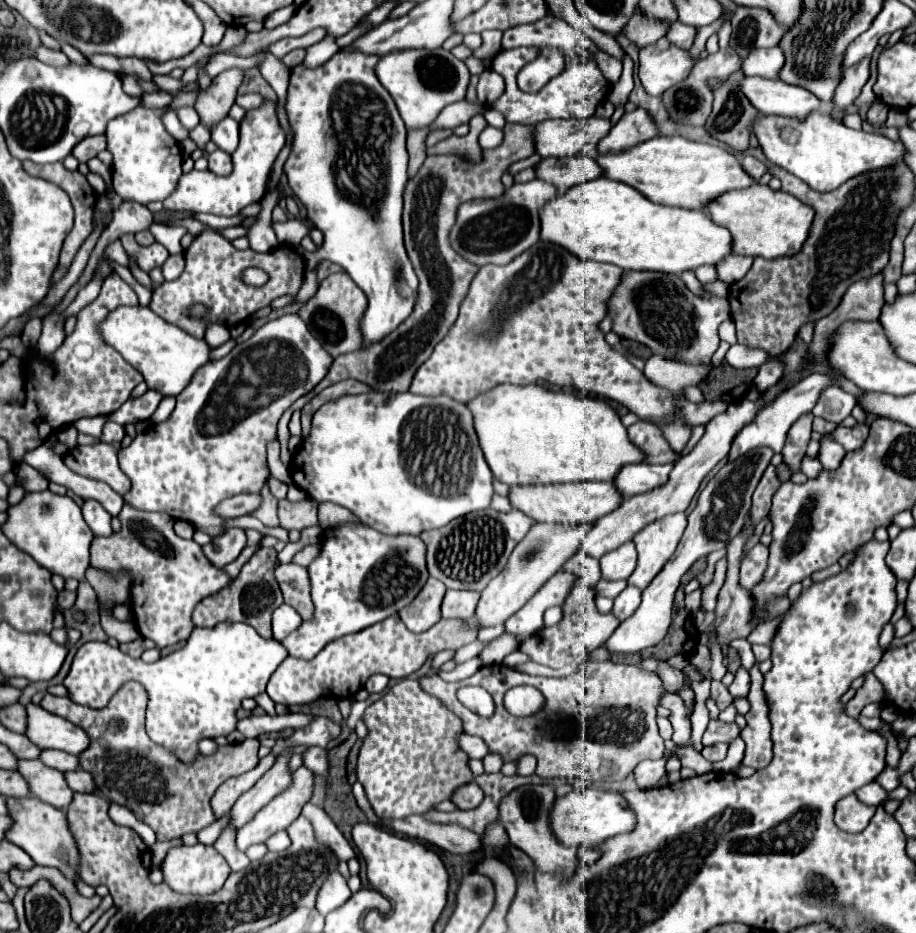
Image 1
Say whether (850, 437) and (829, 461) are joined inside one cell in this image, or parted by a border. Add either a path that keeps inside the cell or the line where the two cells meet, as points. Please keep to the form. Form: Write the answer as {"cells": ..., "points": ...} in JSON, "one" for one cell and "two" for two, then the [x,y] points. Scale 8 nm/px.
{"cells":"two","points":[[829,435],[829,437],[832,437],[832,440],[835,440],[838,444],[841,444],[847,453]]}

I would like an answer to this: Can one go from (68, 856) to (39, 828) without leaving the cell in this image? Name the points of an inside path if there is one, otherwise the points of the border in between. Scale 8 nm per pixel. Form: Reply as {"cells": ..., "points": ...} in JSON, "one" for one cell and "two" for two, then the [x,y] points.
{"cells":"one","points":[[50,847]]}

